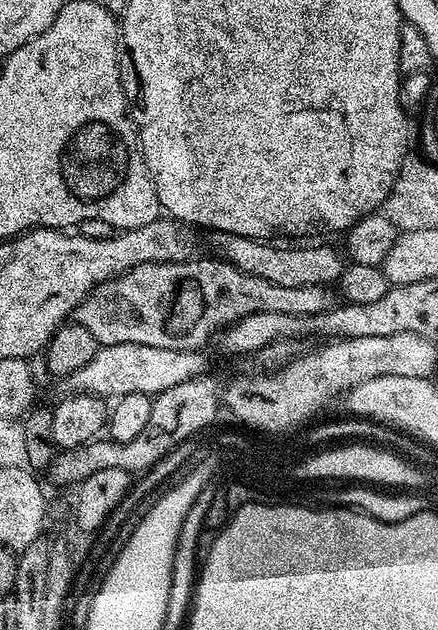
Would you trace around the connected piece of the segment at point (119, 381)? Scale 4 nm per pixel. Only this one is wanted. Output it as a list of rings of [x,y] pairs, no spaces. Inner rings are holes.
[[[109,345],[100,346],[99,352],[89,361],[89,365],[81,365],[77,373],[62,380],[64,392],[77,395],[96,395],[104,401],[114,401],[129,393],[145,393],[149,396],[161,394],[165,389],[173,389],[173,385],[181,385],[181,381],[189,381],[204,374],[202,354],[199,351],[174,351],[173,349],[157,349],[153,345]]]

